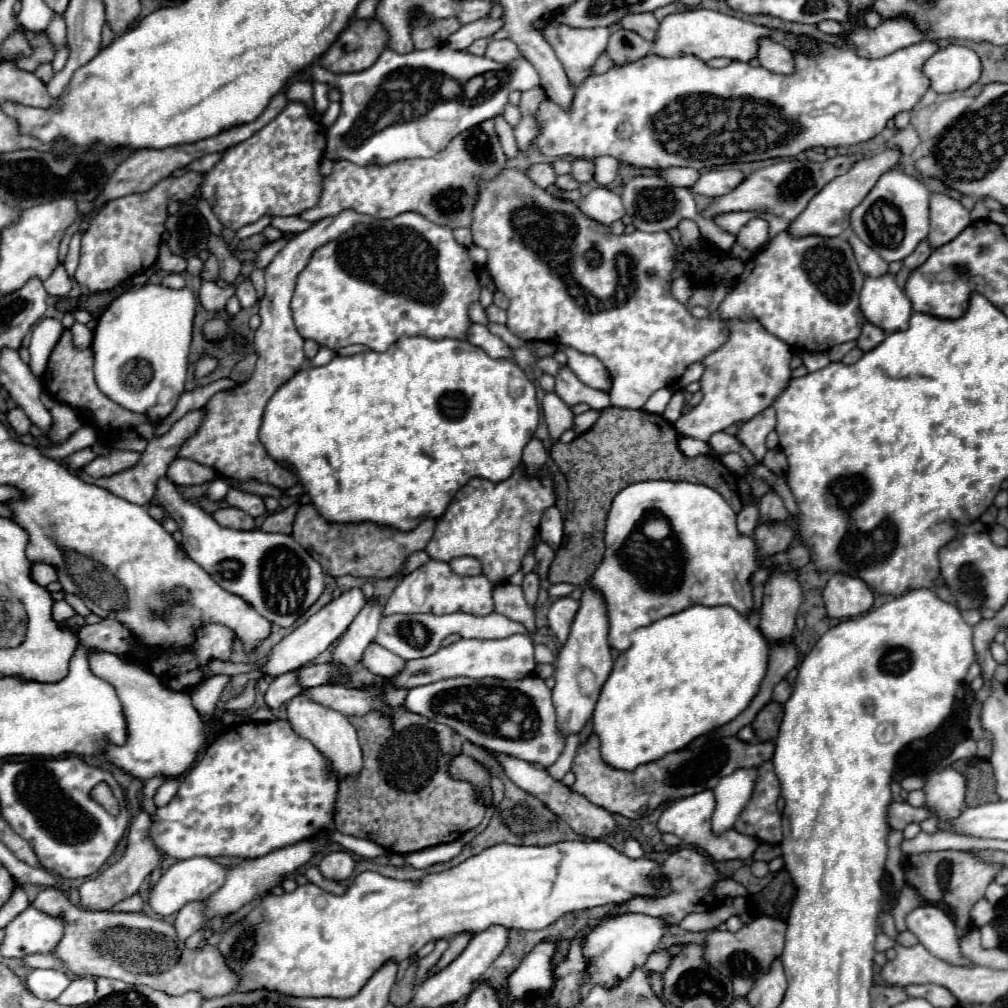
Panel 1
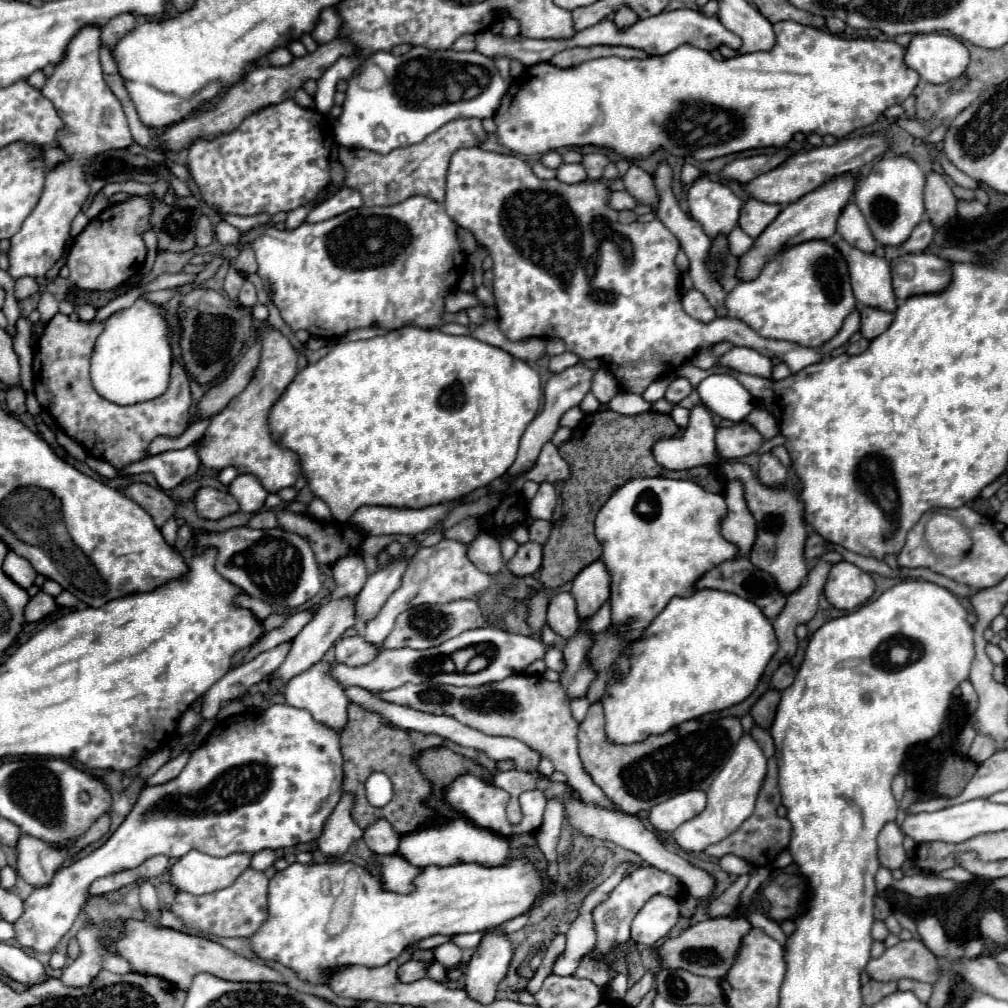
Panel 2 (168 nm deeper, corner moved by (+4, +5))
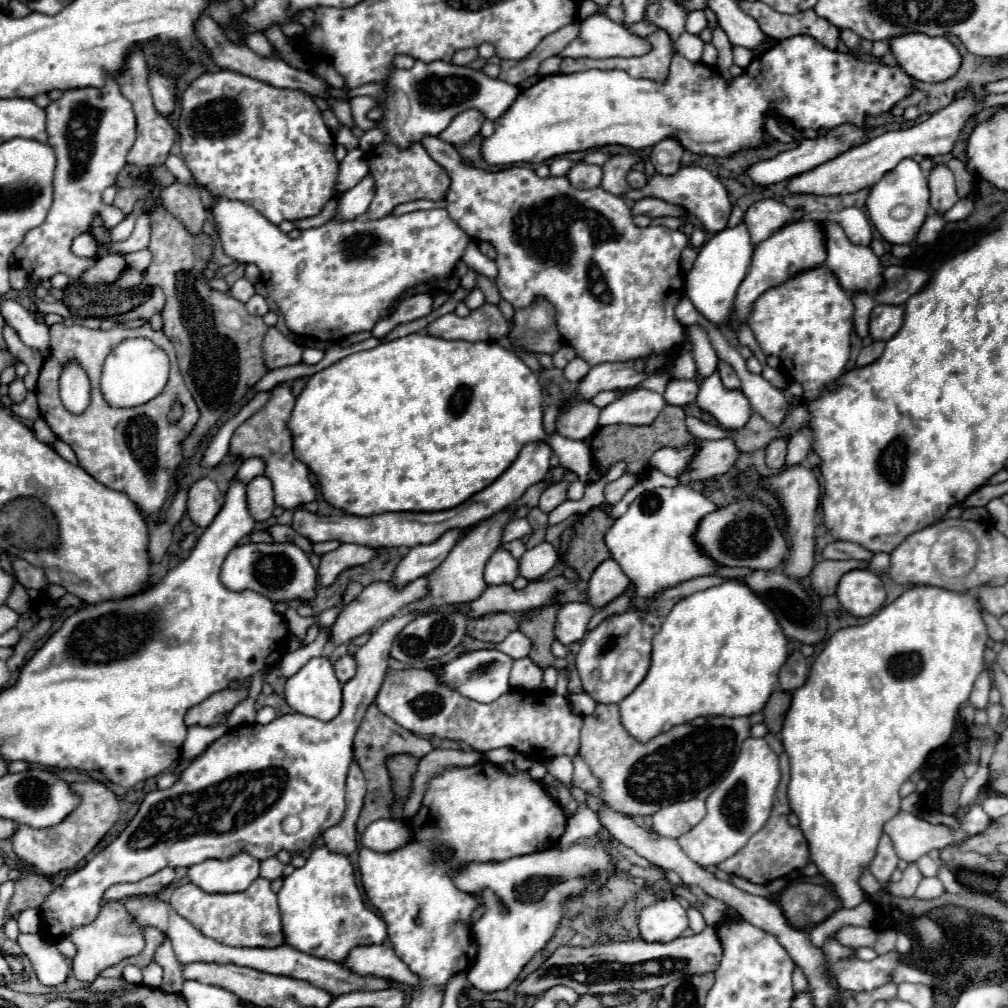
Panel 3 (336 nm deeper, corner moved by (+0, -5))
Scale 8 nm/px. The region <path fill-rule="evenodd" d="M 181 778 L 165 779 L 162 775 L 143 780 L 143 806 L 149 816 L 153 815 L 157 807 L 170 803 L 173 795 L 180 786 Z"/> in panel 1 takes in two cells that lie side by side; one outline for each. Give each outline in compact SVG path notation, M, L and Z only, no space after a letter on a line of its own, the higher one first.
M162 775L143 780L143 806L149 816L153 815L153 812L157 809L156 804L153 803L153 795L156 794L156 790L164 781L165 778Z
M179 777L165 779L164 783L156 790L156 794L153 795L153 803L156 804L156 808L163 807L164 804L170 803L173 795L176 795L180 781L181 778Z

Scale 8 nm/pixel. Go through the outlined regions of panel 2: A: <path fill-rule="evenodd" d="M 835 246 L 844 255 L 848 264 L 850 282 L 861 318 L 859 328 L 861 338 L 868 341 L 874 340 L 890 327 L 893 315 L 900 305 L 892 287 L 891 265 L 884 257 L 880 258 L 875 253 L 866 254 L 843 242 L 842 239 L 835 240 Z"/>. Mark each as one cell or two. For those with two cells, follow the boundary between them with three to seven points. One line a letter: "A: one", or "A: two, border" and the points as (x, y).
A: two, border (858, 307), (875, 306), (878, 309), (887, 310), (892, 315)

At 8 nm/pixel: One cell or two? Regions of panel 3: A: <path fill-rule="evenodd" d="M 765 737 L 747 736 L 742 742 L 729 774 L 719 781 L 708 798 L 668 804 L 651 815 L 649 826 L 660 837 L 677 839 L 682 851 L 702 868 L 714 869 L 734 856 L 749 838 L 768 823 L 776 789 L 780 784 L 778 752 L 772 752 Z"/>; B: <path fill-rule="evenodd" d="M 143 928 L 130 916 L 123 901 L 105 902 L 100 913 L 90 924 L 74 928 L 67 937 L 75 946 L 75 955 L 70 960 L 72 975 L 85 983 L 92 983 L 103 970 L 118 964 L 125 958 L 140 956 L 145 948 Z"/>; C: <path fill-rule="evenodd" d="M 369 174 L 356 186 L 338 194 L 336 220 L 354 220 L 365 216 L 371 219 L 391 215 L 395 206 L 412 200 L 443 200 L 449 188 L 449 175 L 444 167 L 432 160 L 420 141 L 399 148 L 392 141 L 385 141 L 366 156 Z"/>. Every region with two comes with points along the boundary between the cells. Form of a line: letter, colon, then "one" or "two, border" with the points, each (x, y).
A: two, border (705, 800), (705, 814), (677, 839)
B: one
C: two, border (369, 174), (373, 177), (374, 194), (364, 215)

